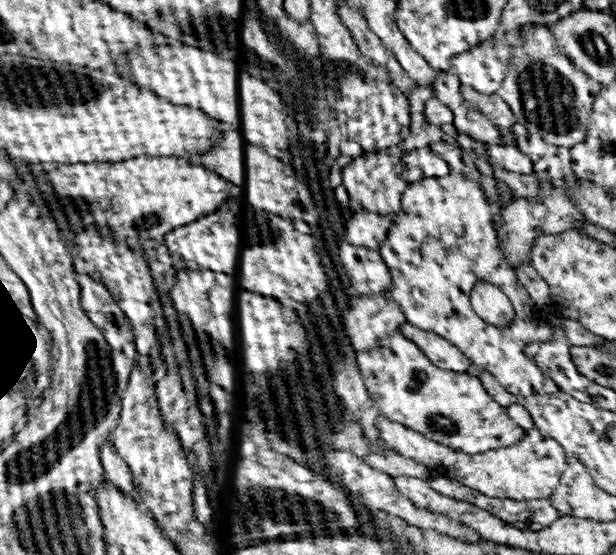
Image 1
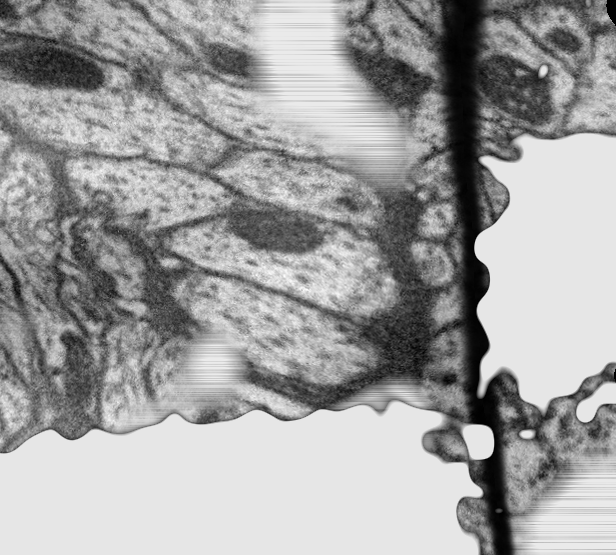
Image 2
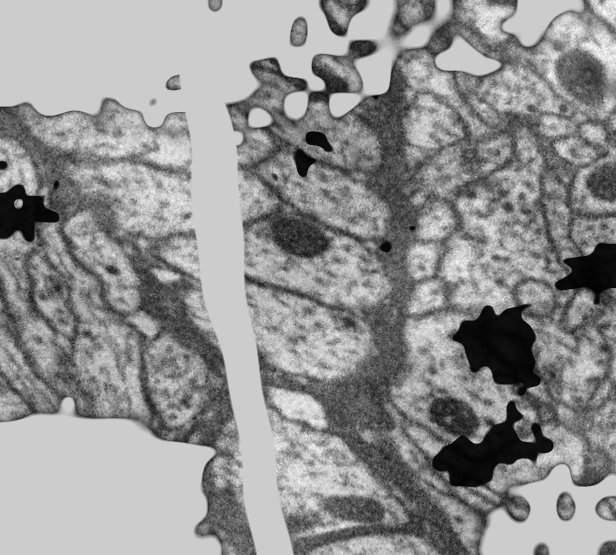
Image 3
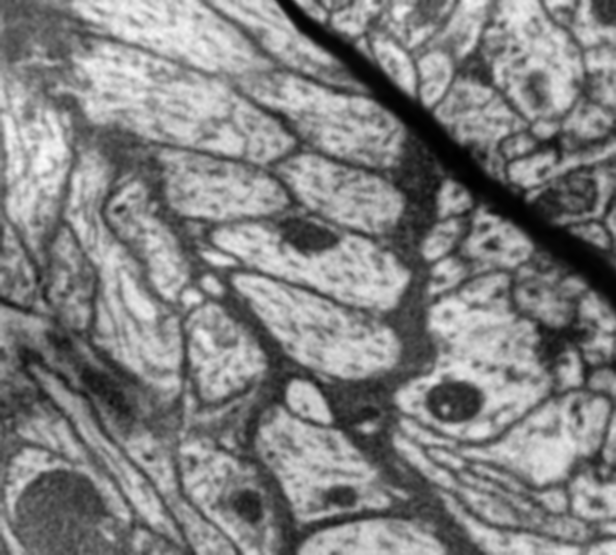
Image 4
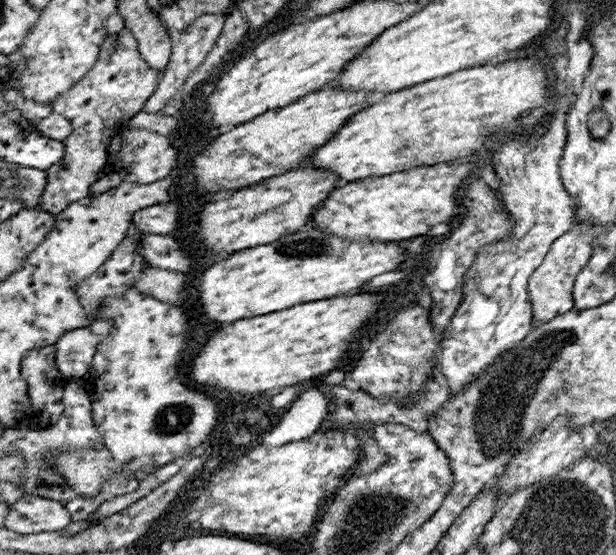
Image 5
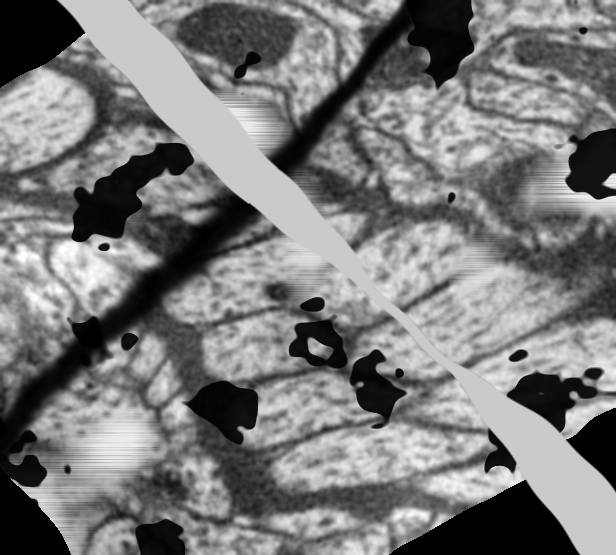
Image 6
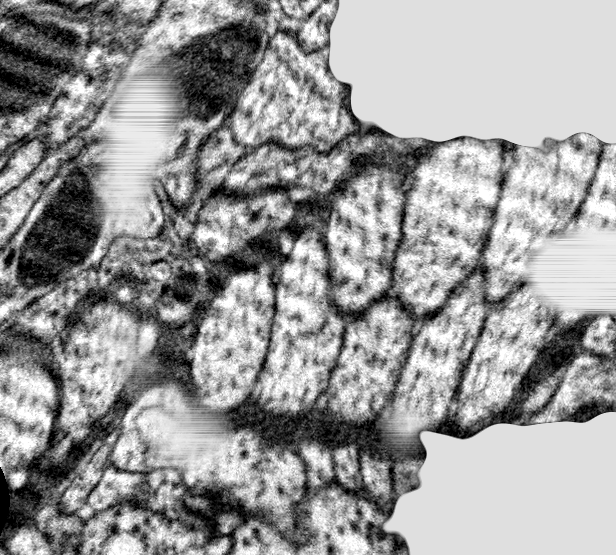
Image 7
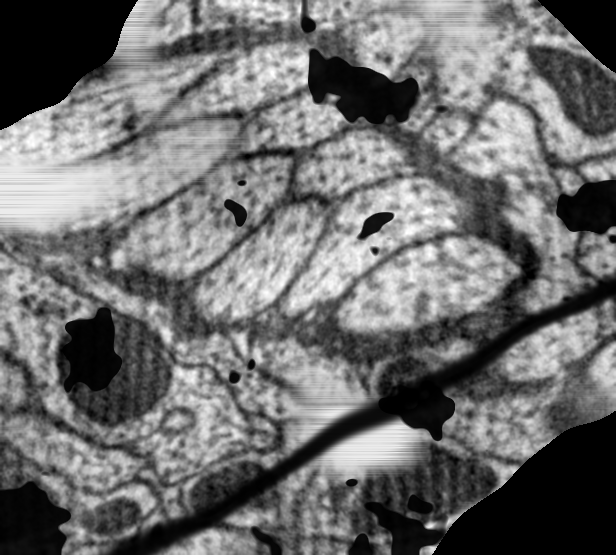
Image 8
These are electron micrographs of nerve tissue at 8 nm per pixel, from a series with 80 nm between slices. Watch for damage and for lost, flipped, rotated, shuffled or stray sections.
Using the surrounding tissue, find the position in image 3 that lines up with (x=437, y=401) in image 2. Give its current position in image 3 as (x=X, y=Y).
(x=397, y=392)

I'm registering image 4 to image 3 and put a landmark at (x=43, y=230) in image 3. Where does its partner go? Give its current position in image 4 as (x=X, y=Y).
(x=75, y=212)

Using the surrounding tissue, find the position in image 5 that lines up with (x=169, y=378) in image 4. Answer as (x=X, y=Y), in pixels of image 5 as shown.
(x=459, y=389)

